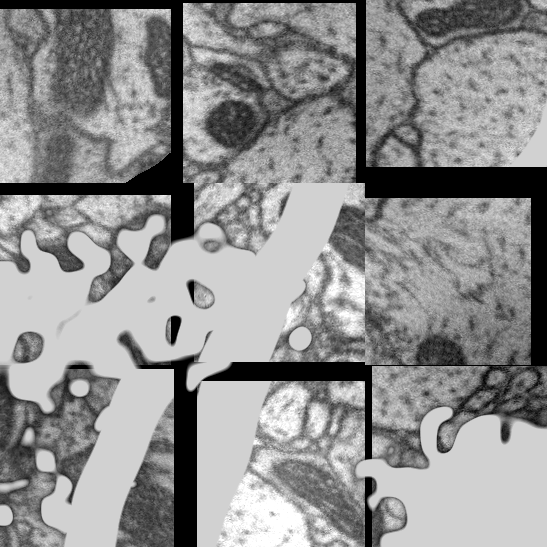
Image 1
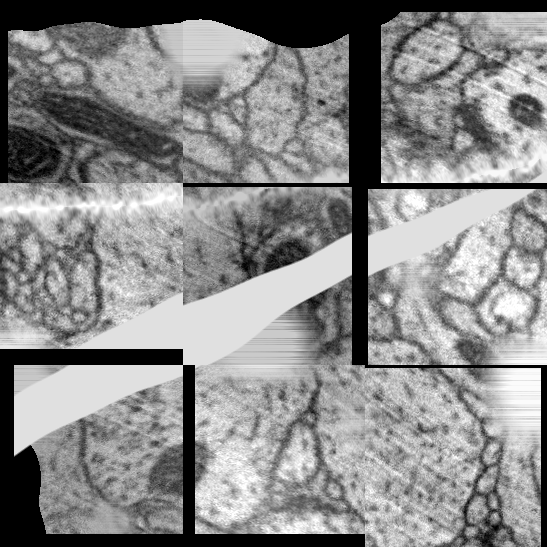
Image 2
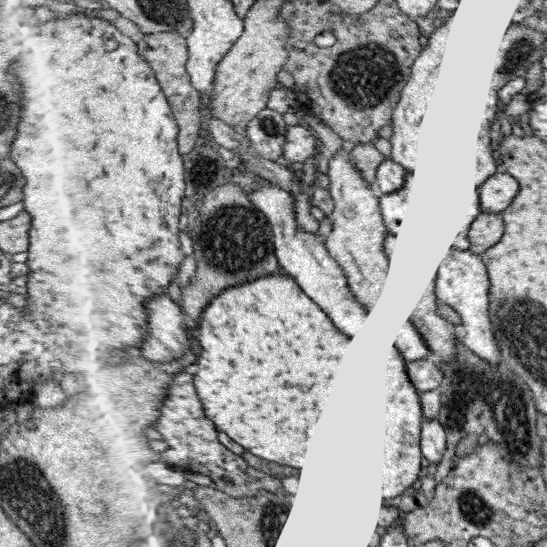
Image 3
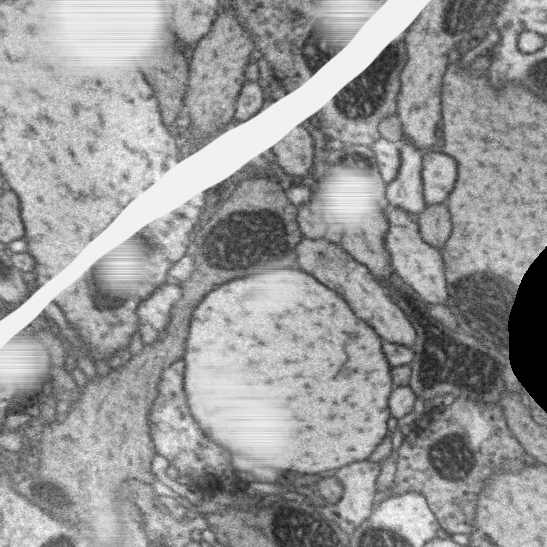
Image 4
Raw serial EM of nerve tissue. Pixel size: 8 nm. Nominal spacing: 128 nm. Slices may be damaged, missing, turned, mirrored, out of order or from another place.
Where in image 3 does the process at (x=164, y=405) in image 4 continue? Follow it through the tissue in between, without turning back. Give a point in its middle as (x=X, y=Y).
(x=192, y=435)

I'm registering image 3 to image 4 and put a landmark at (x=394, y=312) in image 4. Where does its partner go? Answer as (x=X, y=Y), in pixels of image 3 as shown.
(x=413, y=327)

